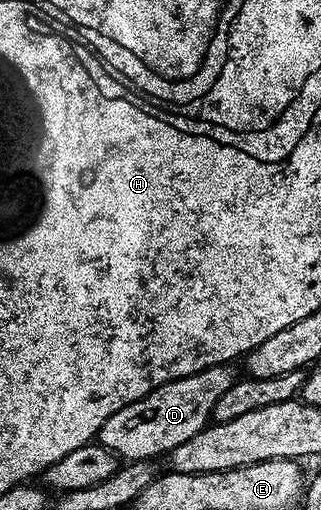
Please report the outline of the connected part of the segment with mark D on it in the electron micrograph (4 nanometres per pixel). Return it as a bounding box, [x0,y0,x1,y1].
[96,364,234,462]

